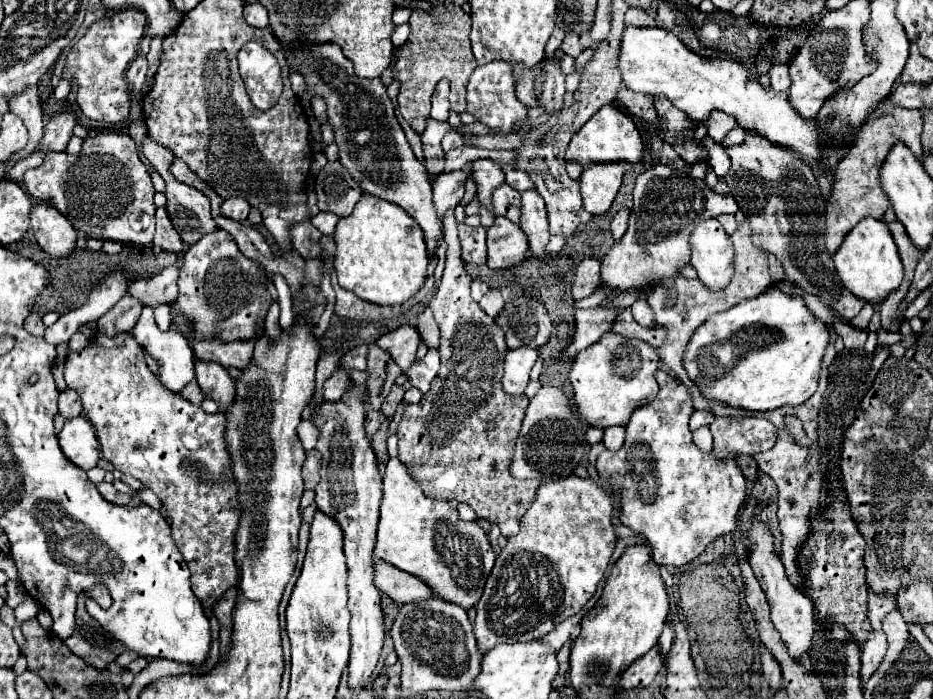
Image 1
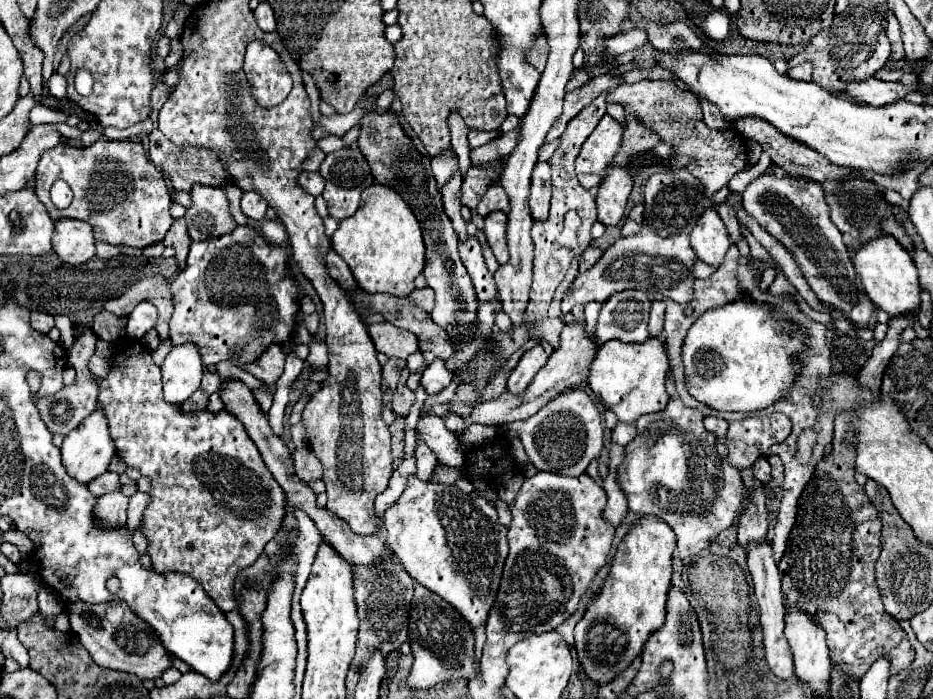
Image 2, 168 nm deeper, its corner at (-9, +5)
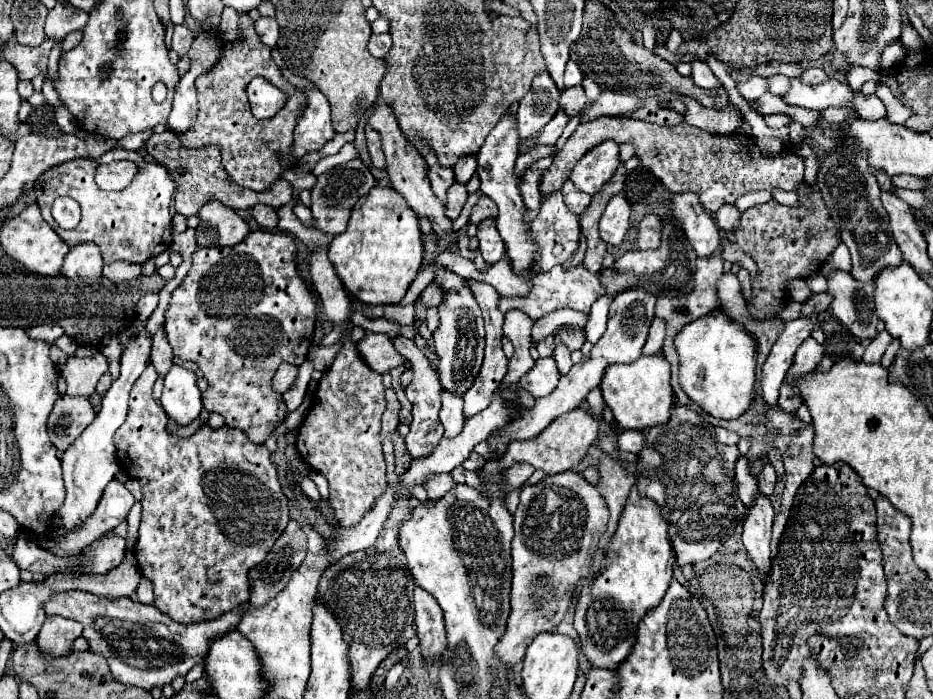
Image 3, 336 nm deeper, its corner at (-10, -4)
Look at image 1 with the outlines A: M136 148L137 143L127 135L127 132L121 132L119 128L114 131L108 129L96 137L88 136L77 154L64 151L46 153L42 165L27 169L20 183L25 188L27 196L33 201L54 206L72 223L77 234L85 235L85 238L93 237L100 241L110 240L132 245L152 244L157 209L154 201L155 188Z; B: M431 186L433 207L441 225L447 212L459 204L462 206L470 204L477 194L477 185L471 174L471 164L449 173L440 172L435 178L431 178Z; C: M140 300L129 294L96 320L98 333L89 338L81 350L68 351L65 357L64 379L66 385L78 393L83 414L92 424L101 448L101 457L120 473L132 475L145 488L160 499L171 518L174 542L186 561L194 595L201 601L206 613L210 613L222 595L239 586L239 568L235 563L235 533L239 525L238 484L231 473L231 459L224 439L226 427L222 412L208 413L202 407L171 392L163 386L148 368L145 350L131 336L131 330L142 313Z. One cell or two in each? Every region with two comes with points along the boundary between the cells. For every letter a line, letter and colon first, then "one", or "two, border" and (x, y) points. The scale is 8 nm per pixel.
A: one
B: two, border (470, 174), (464, 181), (464, 193), (461, 203)
C: two, border (130, 332), (122, 331), (112, 335), (98, 333)

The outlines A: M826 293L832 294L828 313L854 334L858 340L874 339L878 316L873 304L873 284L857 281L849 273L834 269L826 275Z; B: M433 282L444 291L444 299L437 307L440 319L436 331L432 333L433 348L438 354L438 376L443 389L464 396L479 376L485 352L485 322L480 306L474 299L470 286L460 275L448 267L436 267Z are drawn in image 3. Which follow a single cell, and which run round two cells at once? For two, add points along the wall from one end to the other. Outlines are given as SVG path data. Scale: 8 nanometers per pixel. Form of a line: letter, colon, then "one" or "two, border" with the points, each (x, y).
A: one
B: one

